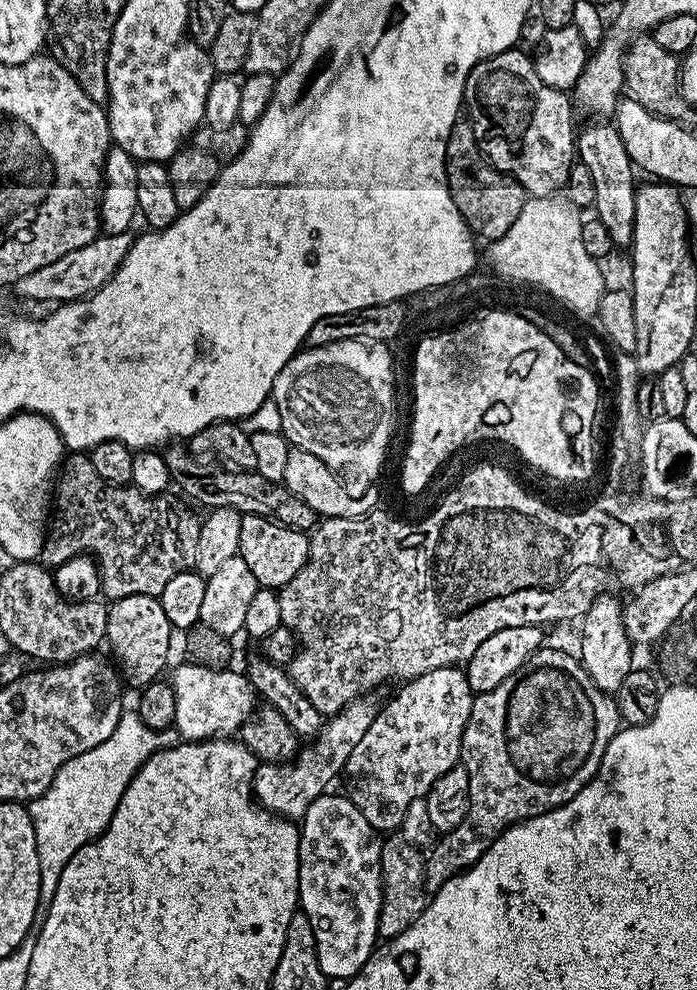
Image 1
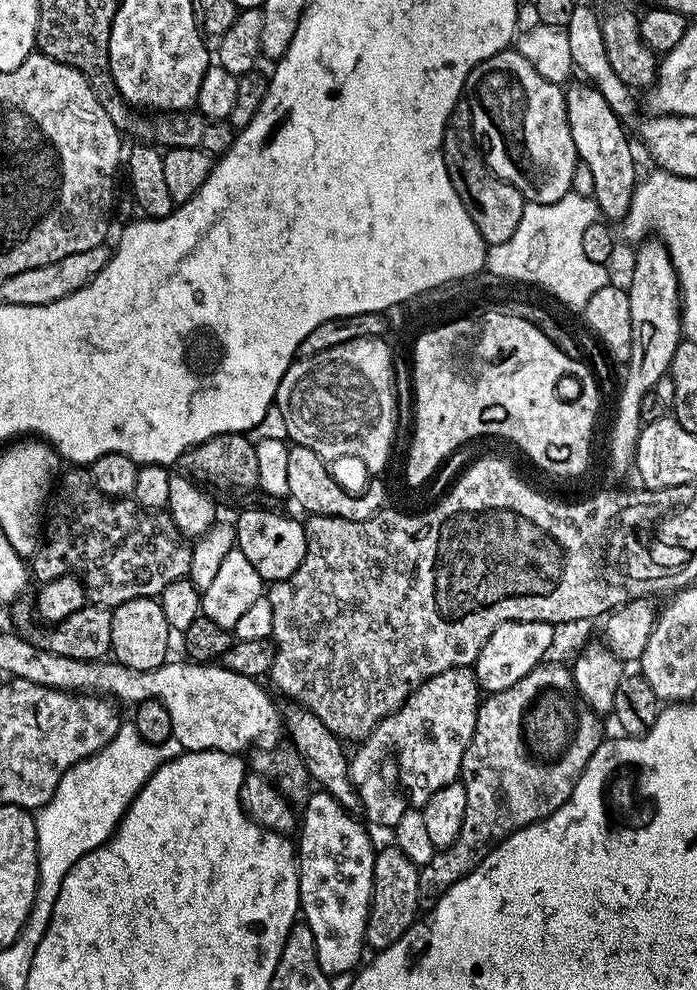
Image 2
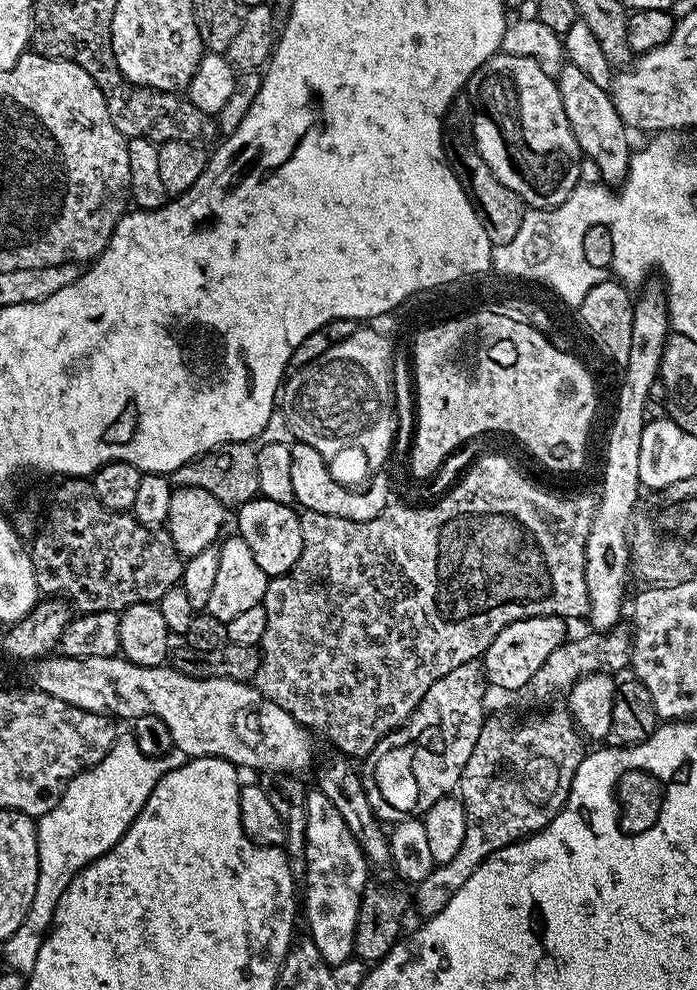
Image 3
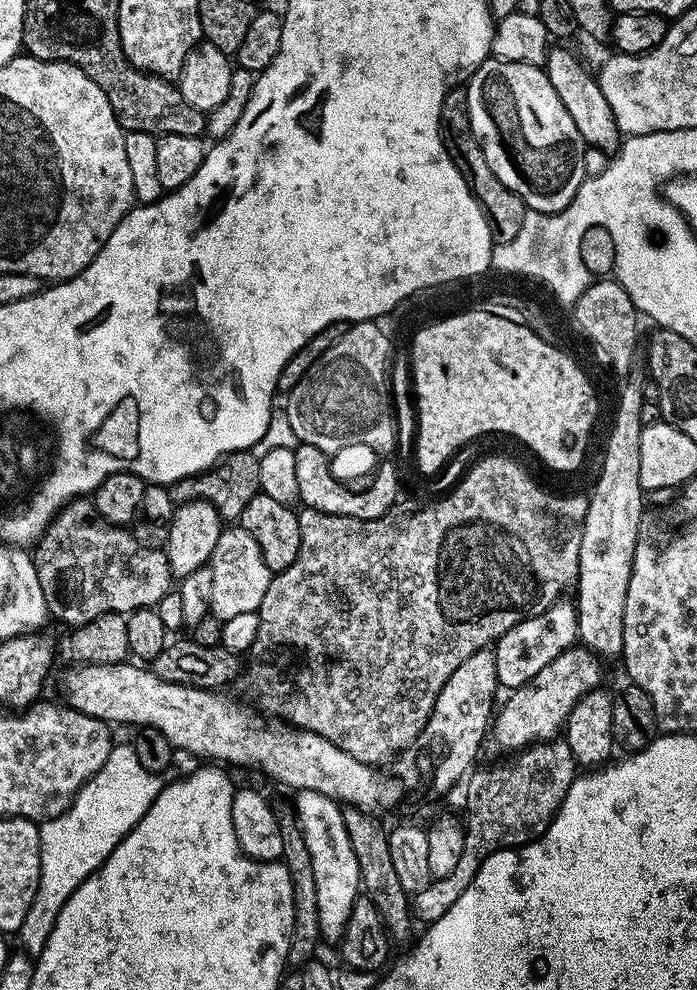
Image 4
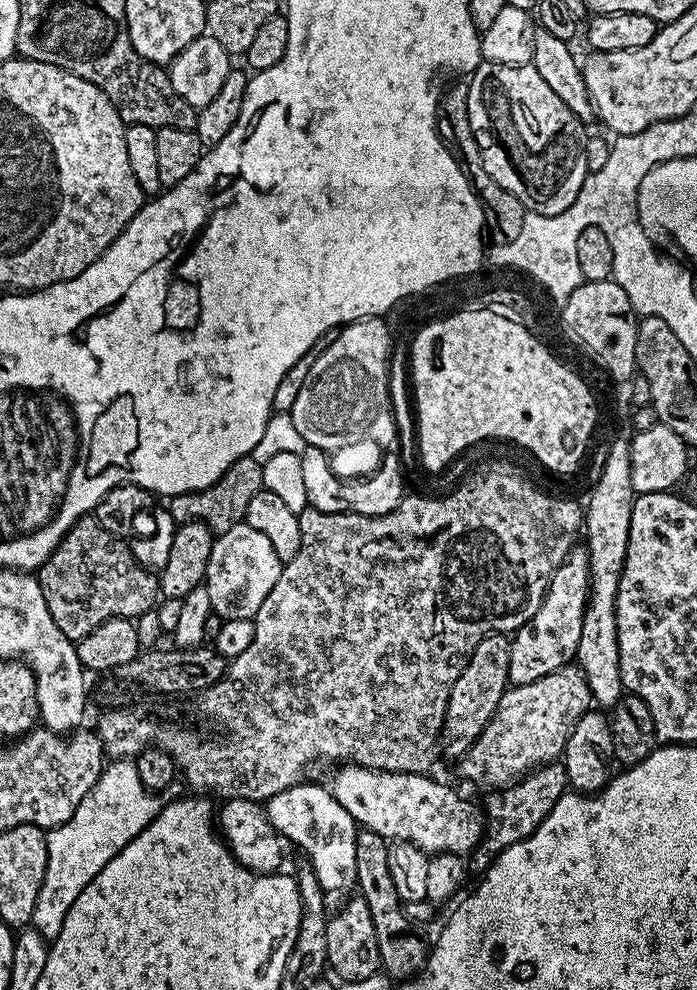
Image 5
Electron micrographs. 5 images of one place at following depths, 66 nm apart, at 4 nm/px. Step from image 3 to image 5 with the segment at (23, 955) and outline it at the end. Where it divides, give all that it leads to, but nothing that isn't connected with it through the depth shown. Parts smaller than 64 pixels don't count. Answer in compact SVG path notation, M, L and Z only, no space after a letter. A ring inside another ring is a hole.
M116 758L105 767L98 782L78 802L78 810L62 826L47 833L46 874L42 878L42 890L38 890L38 902L34 902L31 927L46 941L58 938L70 906L74 906L78 894L96 877L98 870L114 858L160 812L162 800L149 792L138 778L135 763L128 758Z

